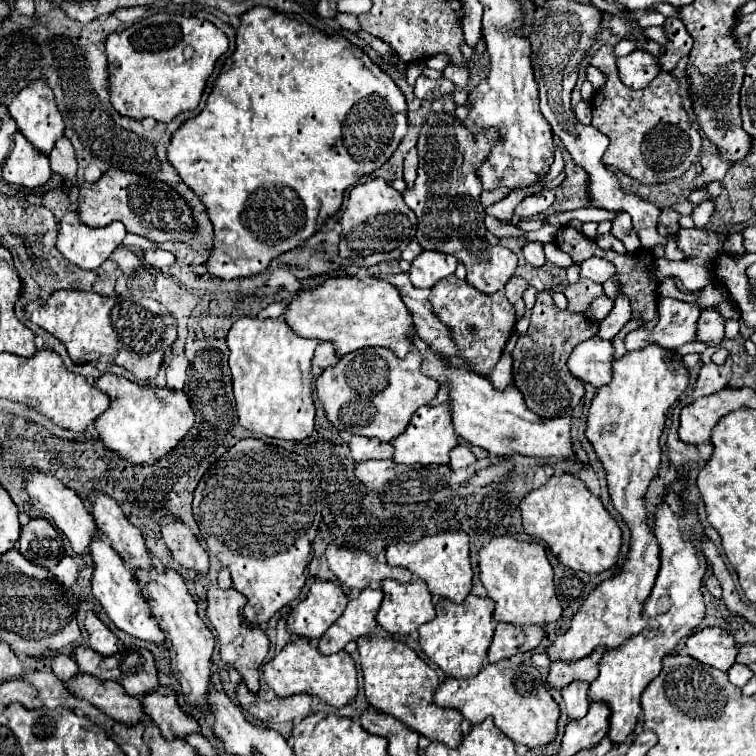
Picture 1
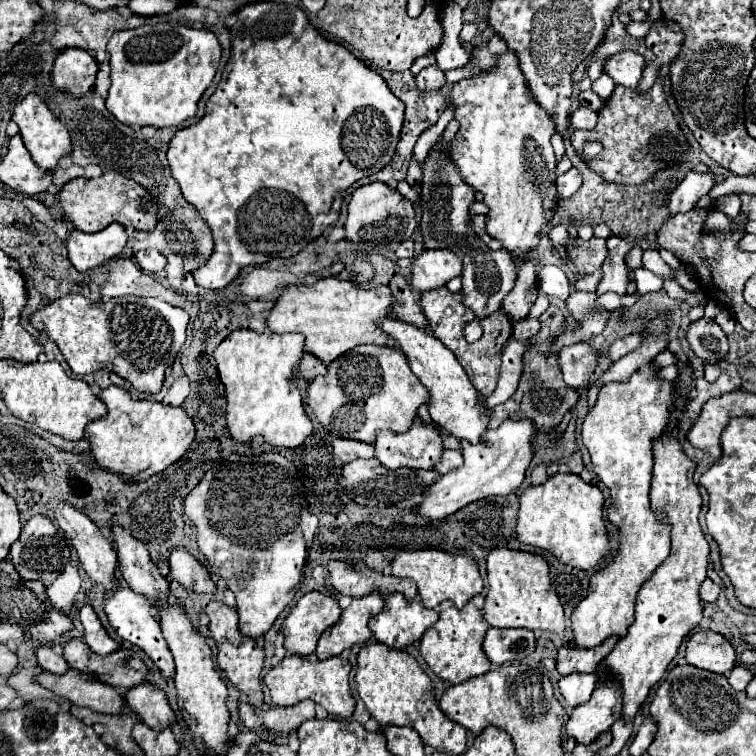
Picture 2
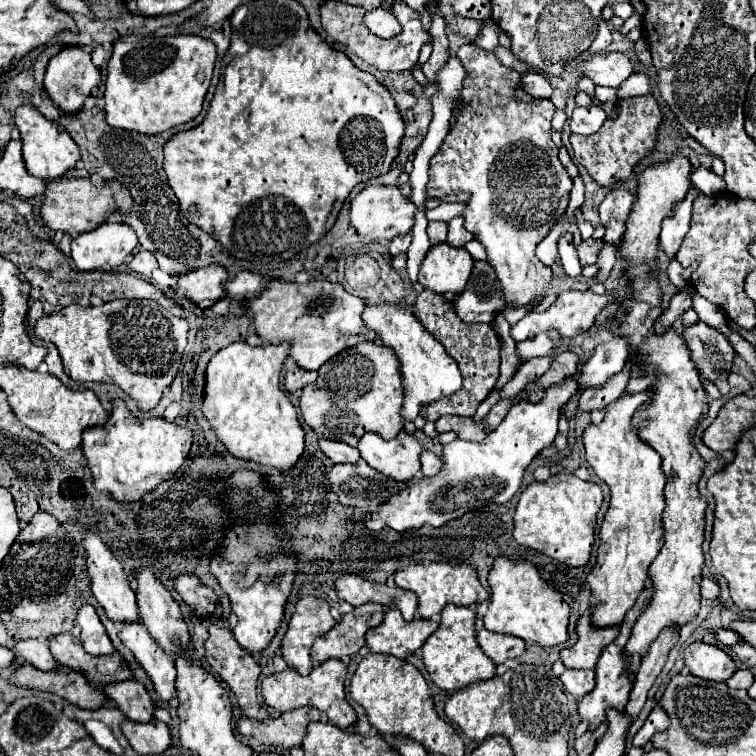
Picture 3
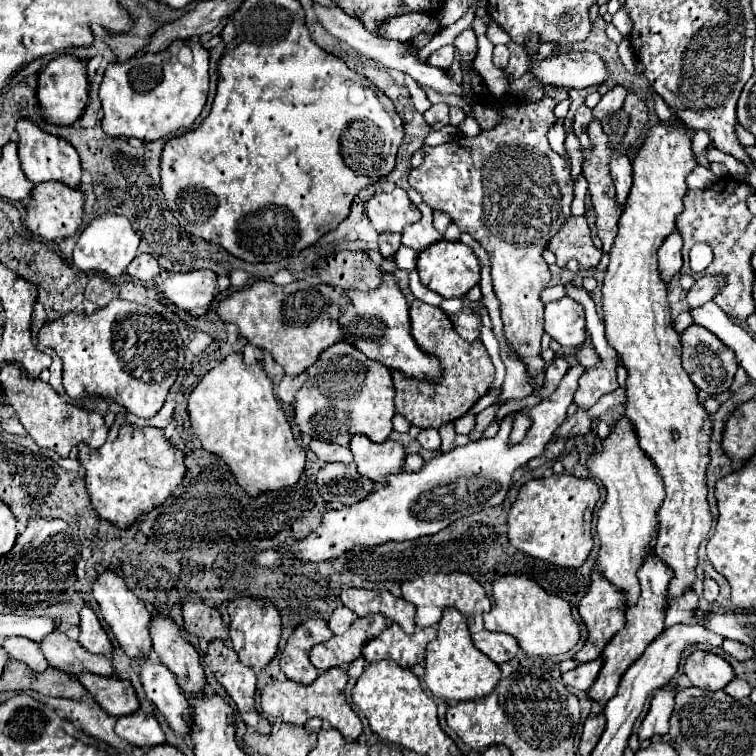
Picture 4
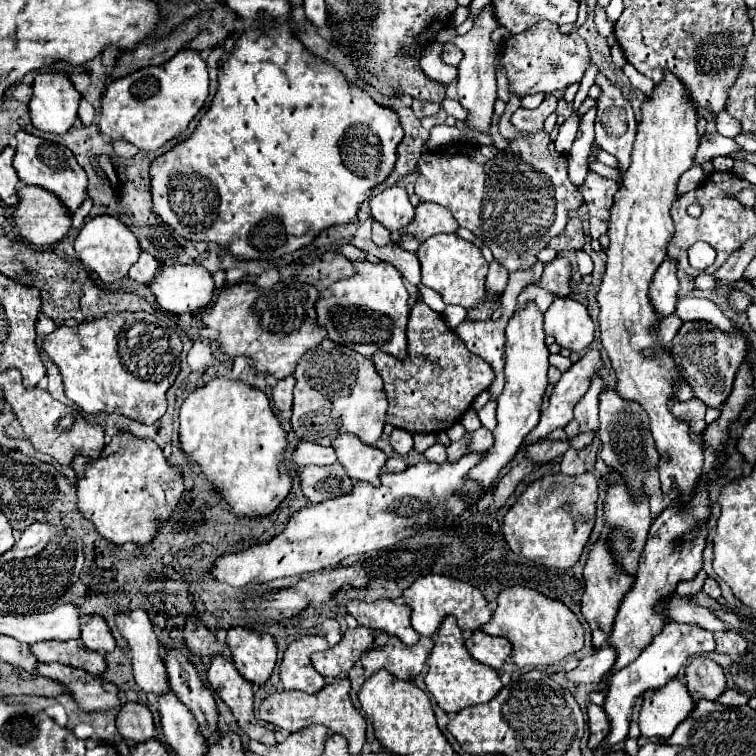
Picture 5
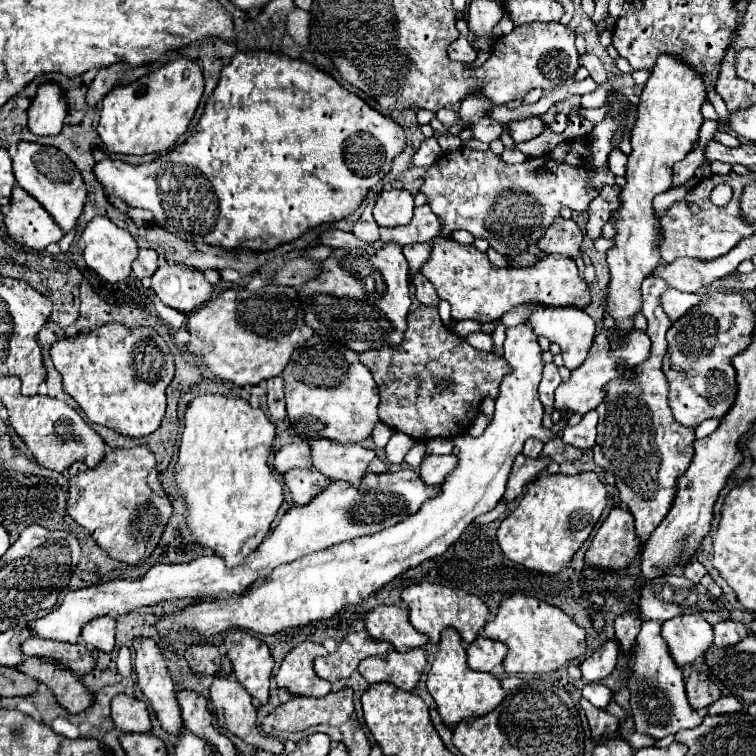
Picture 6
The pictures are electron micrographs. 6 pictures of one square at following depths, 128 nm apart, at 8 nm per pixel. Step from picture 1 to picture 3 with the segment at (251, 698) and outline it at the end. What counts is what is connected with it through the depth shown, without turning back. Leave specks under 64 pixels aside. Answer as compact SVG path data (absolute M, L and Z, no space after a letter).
M298 708L296 712L284 712L278 718L266 720L252 720L240 716L236 728L244 736L254 736L264 744L278 746L278 748L292 748L302 744L302 736L310 722L320 720L320 710L316 708Z

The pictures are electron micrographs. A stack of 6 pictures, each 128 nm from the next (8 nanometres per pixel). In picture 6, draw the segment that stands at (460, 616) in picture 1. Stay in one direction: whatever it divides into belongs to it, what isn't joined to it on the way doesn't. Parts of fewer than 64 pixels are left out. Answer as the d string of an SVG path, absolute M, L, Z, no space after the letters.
M446 628L442 632L436 658L434 658L428 678L426 678L426 688L432 694L432 698L438 706L438 712L442 716L442 722L446 726L454 726L468 716L478 716L478 714L492 710L506 696L504 688L500 686L500 680L494 674L484 674L484 672L476 672L476 670L468 668L464 642L454 628Z

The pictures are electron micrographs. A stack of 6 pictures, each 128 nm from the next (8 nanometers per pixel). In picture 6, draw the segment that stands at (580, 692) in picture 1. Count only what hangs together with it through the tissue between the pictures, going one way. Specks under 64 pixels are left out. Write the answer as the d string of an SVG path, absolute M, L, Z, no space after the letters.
M614 640L604 642L598 650L594 650L586 660L580 664L582 680L584 682L600 682L612 674L618 660L618 644Z

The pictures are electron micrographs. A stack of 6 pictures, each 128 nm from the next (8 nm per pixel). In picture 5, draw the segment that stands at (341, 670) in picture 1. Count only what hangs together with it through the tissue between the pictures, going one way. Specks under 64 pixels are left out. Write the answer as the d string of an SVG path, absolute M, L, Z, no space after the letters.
M342 678L332 684L326 684L318 694L306 694L306 692L298 692L298 690L274 692L262 702L260 718L264 722L270 722L288 732L298 732L310 724L324 724L326 728L330 728L336 734L342 734L348 740L352 754L360 754L360 750L366 742L366 720L352 706L348 690L350 690L350 680Z

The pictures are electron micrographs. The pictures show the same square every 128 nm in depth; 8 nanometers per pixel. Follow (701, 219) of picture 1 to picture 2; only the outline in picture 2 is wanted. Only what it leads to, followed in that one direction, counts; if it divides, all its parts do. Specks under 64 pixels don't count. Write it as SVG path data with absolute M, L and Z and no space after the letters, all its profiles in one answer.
M734 193L719 198L716 204L720 204L720 210L731 219L735 218L741 211L741 200Z

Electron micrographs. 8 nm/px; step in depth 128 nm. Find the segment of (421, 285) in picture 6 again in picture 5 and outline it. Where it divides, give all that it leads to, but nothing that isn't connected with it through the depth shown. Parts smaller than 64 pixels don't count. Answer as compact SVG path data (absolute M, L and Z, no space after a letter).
M352 238L352 242L356 248L362 248L368 252L370 258L378 258L384 262L390 262L392 266L396 266L400 270L400 274L410 282L410 284L418 284L420 282L420 262L416 260L416 254L406 252L394 244L388 246L376 246L372 240L362 240L362 238Z

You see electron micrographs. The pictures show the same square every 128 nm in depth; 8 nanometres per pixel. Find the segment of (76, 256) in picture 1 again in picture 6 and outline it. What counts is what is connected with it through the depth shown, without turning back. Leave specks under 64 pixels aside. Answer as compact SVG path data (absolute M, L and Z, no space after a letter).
M94 216L84 232L82 232L82 242L84 242L84 250L82 256L86 260L86 266L92 268L98 276L102 276L108 282L122 282L130 276L132 272L132 262L138 256L138 244L132 238L132 234L128 230L118 228L108 216Z

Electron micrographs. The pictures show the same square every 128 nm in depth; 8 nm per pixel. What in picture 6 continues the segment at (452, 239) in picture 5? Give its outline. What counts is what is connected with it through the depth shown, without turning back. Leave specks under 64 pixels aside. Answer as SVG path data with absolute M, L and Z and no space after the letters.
M436 236L432 240L432 254L420 268L432 282L438 296L452 306L452 318L472 318L482 324L502 318L508 310L522 302L536 302L544 306L576 306L590 304L588 284L580 278L576 262L564 254L548 254L530 268L494 268L484 252L476 246L458 244L452 238Z

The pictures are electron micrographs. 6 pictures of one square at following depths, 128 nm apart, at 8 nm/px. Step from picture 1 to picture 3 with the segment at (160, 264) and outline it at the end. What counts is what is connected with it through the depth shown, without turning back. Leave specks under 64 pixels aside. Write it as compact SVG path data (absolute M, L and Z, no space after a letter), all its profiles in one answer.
M138 252L138 254L134 254L134 258L128 264L128 268L134 270L134 272L138 272L144 278L150 278L152 270L158 268L158 262L156 262L156 258L154 258L152 252Z

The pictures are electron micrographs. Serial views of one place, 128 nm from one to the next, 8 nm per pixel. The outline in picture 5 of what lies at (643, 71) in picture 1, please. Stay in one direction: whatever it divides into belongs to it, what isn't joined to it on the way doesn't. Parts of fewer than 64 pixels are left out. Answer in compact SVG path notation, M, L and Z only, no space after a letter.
M552 22L534 24L532 28L516 36L510 36L504 42L502 56L510 80L510 90L516 92L520 98L536 92L550 94L556 90L564 90L570 84L578 84L582 82L582 76L590 66L590 52L586 48L584 38L576 34L564 36L558 32L558 26Z

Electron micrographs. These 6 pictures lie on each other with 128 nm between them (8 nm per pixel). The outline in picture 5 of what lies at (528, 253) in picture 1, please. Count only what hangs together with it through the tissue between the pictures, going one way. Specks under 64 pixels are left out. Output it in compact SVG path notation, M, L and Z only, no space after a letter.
M555 297L544 313L544 332L572 352L582 352L594 340L594 323L585 305L569 297Z

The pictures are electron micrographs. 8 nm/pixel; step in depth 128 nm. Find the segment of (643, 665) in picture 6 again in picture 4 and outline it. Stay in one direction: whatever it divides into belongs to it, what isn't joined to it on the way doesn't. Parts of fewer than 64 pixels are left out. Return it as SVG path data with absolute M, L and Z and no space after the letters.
M674 690L654 692L650 710L638 728L638 740L640 742L652 738L654 734L666 734L668 732L668 720L672 714L672 700L674 700Z

